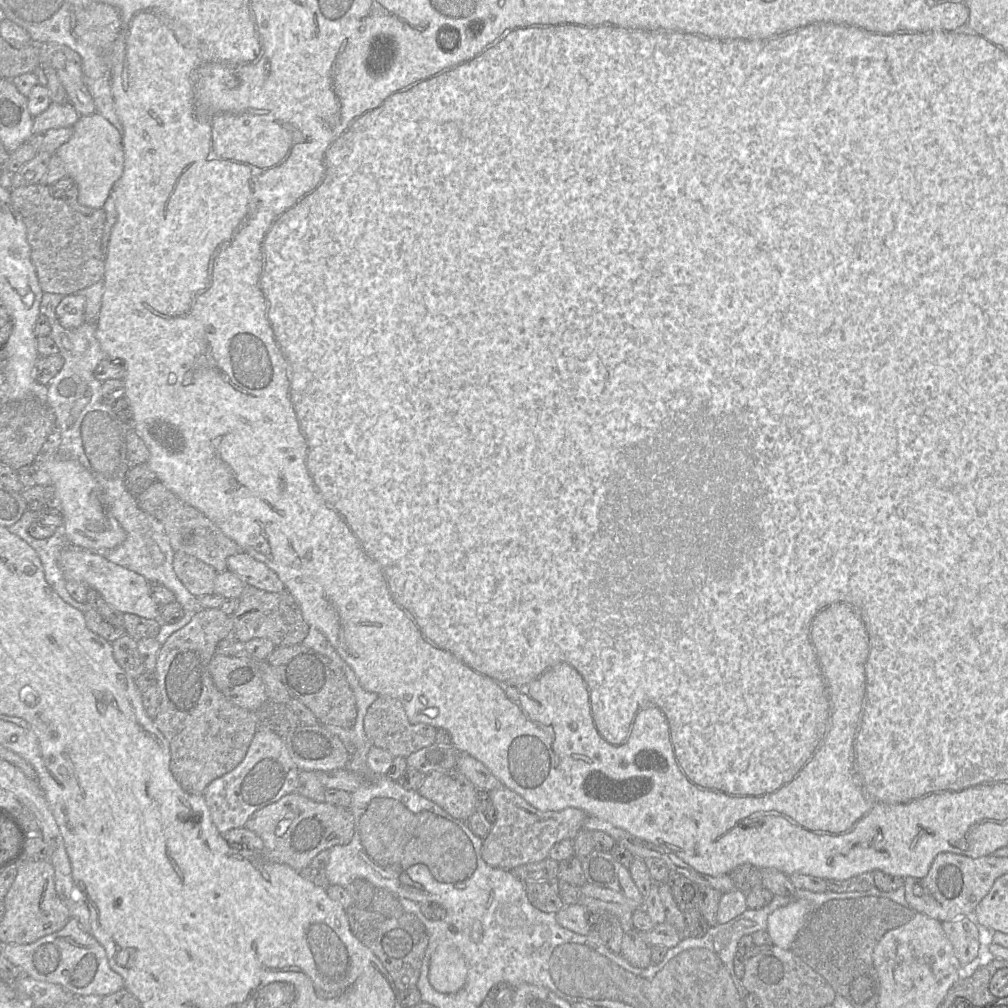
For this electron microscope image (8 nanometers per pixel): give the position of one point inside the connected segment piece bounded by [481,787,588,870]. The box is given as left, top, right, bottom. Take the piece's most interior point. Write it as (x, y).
(522, 834)

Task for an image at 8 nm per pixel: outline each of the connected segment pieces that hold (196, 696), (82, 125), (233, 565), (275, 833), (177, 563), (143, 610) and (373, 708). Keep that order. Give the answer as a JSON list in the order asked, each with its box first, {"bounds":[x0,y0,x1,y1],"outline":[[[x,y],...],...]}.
[{"bounds":[154,608,257,794],"outline":[[[220,608],[201,609],[191,621],[172,633],[161,645],[156,662],[156,685],[161,703],[154,724],[168,740],[171,752],[171,771],[180,786],[190,794],[203,794],[215,779],[232,771],[245,757],[257,731],[255,711],[239,707],[228,700],[216,687],[209,672],[217,644],[232,636],[233,620]]]},{"bounds":[54,112,124,210],"outline":[[[97,112],[80,116],[73,126],[72,136],[54,155],[61,159],[67,177],[77,186],[78,202],[92,210],[103,208],[124,170],[122,136],[118,129]]]},{"bounds":[227,551,285,592],"outline":[[[244,551],[228,557],[227,570],[236,574],[249,586],[269,592],[285,590],[285,585],[272,569]]]},{"bounds":[244,792,354,872],"outline":[[[293,792],[254,812],[244,827],[261,838],[262,853],[268,861],[285,864],[299,872],[309,866],[312,859],[321,851],[329,850],[333,846],[349,844],[354,835],[354,817],[348,808],[334,806],[325,801],[318,803]]]},{"bounds":[173,552,217,596],"outline":[[[175,552],[173,568],[179,580],[194,596],[214,593],[217,571],[212,566],[194,556]]]},{"bounds":[59,544,160,619],"outline":[[[68,544],[59,554],[59,567],[66,581],[84,583],[95,589],[114,611],[146,619],[158,619],[160,606],[151,596],[151,584],[140,574],[106,559],[96,551]]]},{"bounds":[364,695,437,758],"outline":[[[379,695],[367,710],[364,731],[373,747],[387,751],[393,758],[407,758],[410,754],[435,743],[437,728],[424,723],[411,723],[398,699]]]}]

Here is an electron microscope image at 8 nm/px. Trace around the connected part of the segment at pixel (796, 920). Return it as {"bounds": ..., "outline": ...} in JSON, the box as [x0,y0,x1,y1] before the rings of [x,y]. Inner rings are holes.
{"bounds":[766,900,817,950],"outline":[[[796,900],[773,911],[768,917],[766,928],[772,944],[790,950],[799,930],[817,907],[807,900]]]}

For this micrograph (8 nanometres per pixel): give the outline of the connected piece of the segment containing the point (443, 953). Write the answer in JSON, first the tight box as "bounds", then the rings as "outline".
{"bounds":[429,943,467,993],"outline":[[[452,943],[439,944],[429,962],[431,986],[440,993],[456,993],[464,987],[467,974],[466,961],[460,950]]]}

